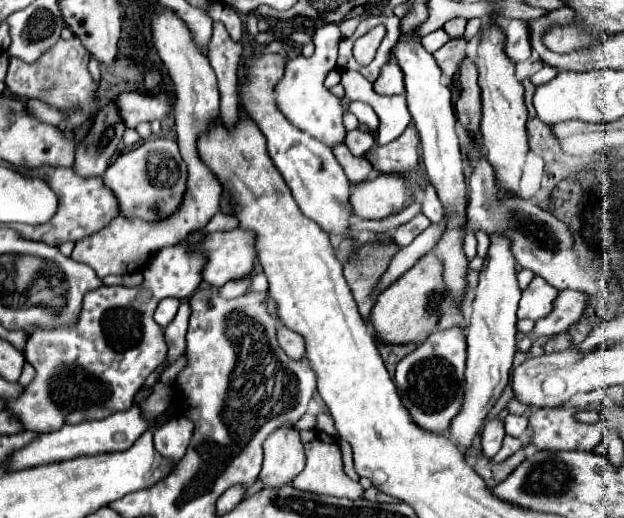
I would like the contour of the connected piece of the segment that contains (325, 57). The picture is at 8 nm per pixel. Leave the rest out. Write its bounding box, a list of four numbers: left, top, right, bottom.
[277,24,345,146]

